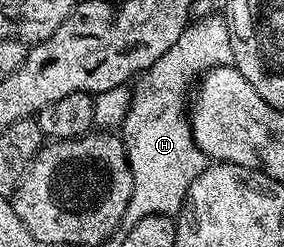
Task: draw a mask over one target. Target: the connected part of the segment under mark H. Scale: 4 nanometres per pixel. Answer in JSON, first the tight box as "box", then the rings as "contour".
{"box":[122,16,232,215],"contour":[[[223,16],[220,17],[204,17],[201,21],[193,20],[182,31],[182,35],[178,35],[178,43],[174,43],[174,47],[170,47],[170,51],[166,51],[166,55],[162,55],[162,59],[158,59],[149,67],[149,69],[142,74],[142,76],[135,82],[134,88],[131,90],[131,101],[129,103],[129,111],[125,115],[122,122],[122,140],[124,143],[124,150],[128,156],[130,163],[130,171],[132,172],[132,184],[137,190],[144,192],[144,209],[150,213],[162,213],[165,215],[176,215],[182,206],[188,194],[190,183],[194,183],[194,179],[198,179],[198,175],[206,167],[206,158],[204,152],[196,145],[196,141],[192,138],[192,122],[190,120],[189,110],[186,108],[186,101],[184,105],[184,92],[188,88],[191,90],[197,84],[198,78],[207,73],[210,69],[217,69],[220,65],[232,65],[232,48],[230,47],[230,35],[228,34],[228,22]]]}

